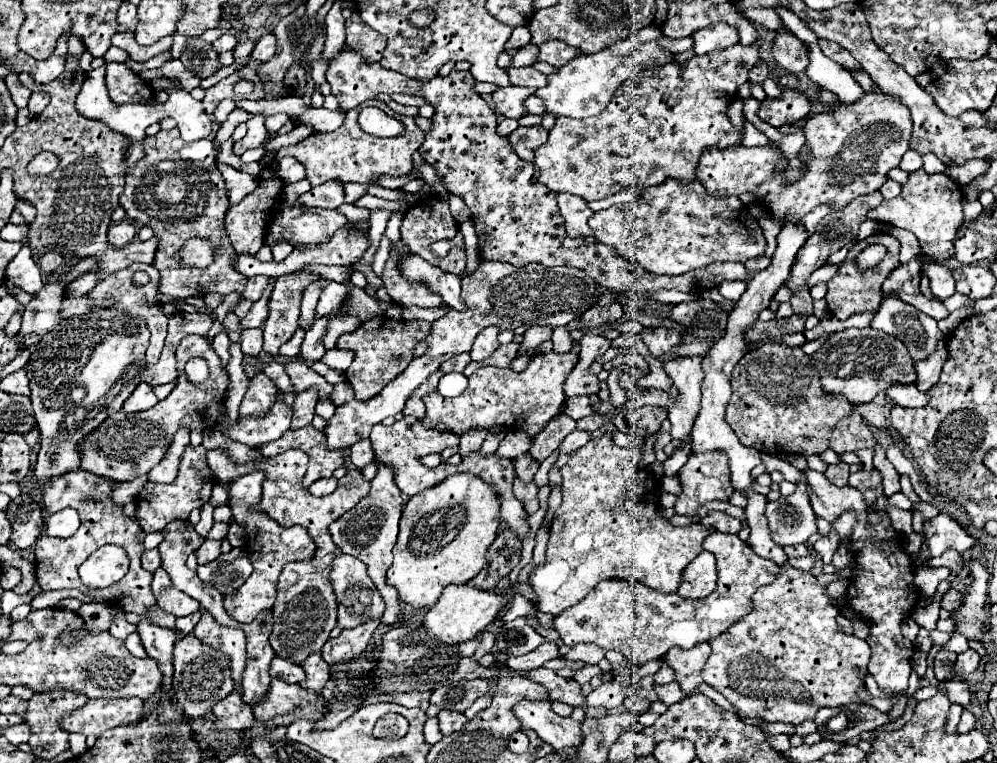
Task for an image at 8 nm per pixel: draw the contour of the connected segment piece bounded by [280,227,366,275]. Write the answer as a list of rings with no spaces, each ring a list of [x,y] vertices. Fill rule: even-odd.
[[[348,227],[338,229],[328,243],[322,243],[312,249],[294,249],[282,263],[280,275],[298,271],[308,263],[322,265],[350,265],[362,257],[362,249],[366,249],[366,235],[348,231]]]

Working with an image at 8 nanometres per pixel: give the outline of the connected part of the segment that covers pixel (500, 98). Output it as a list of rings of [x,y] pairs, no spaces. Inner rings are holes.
[[[498,87],[490,99],[494,103],[496,113],[510,117],[510,119],[520,119],[522,115],[526,115],[526,107],[522,105],[522,101],[526,101],[528,95],[532,95],[534,89],[526,89],[526,87]]]

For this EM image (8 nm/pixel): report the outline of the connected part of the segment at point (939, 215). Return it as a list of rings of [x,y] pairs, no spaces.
[[[918,169],[910,173],[908,183],[902,185],[902,193],[898,197],[884,199],[876,209],[870,211],[868,217],[912,231],[918,237],[922,253],[930,261],[946,261],[948,257],[954,255],[954,237],[958,225],[964,223],[962,199],[964,199],[962,187],[956,181],[952,181],[946,173],[930,175],[924,169]]]

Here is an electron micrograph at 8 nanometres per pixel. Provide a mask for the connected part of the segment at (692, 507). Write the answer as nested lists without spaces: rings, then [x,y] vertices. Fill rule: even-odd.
[[[692,453],[686,461],[686,465],[678,471],[682,491],[674,503],[674,511],[682,513],[686,517],[698,517],[698,509],[710,501],[728,501],[734,493],[734,487],[730,485],[730,471],[728,461],[724,453]]]

